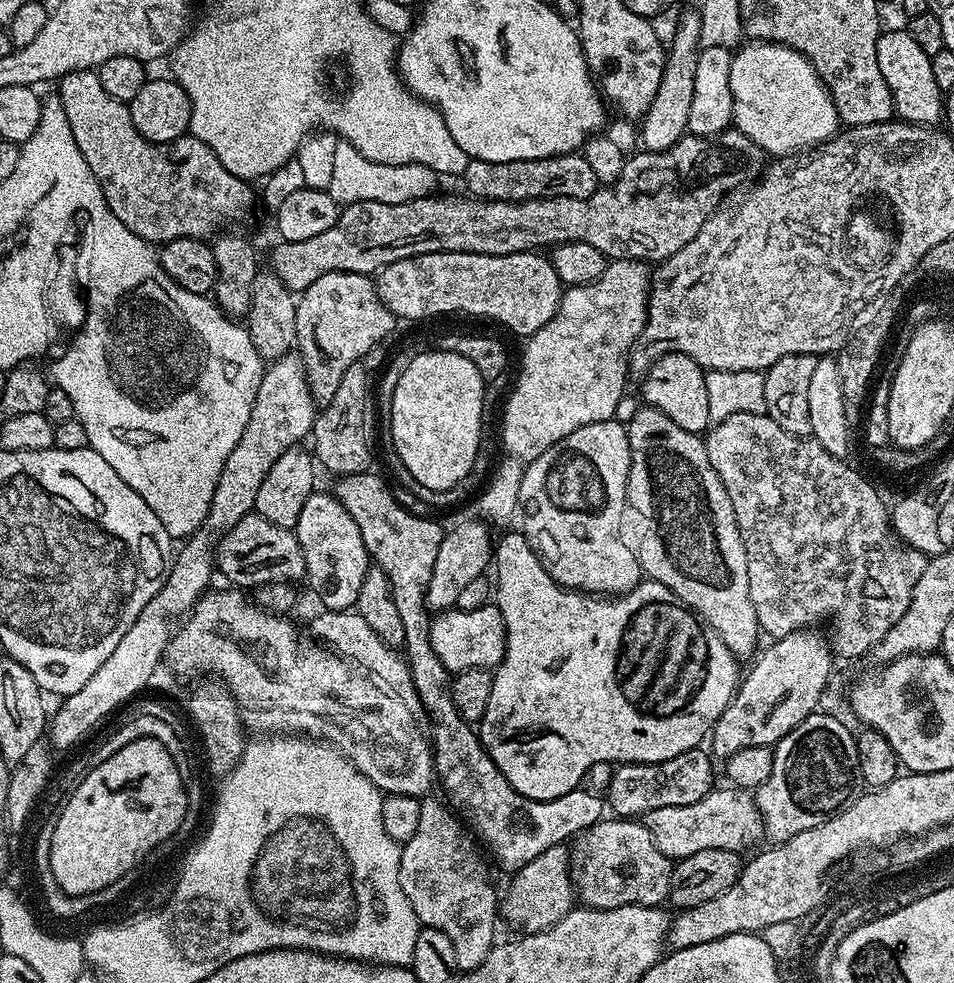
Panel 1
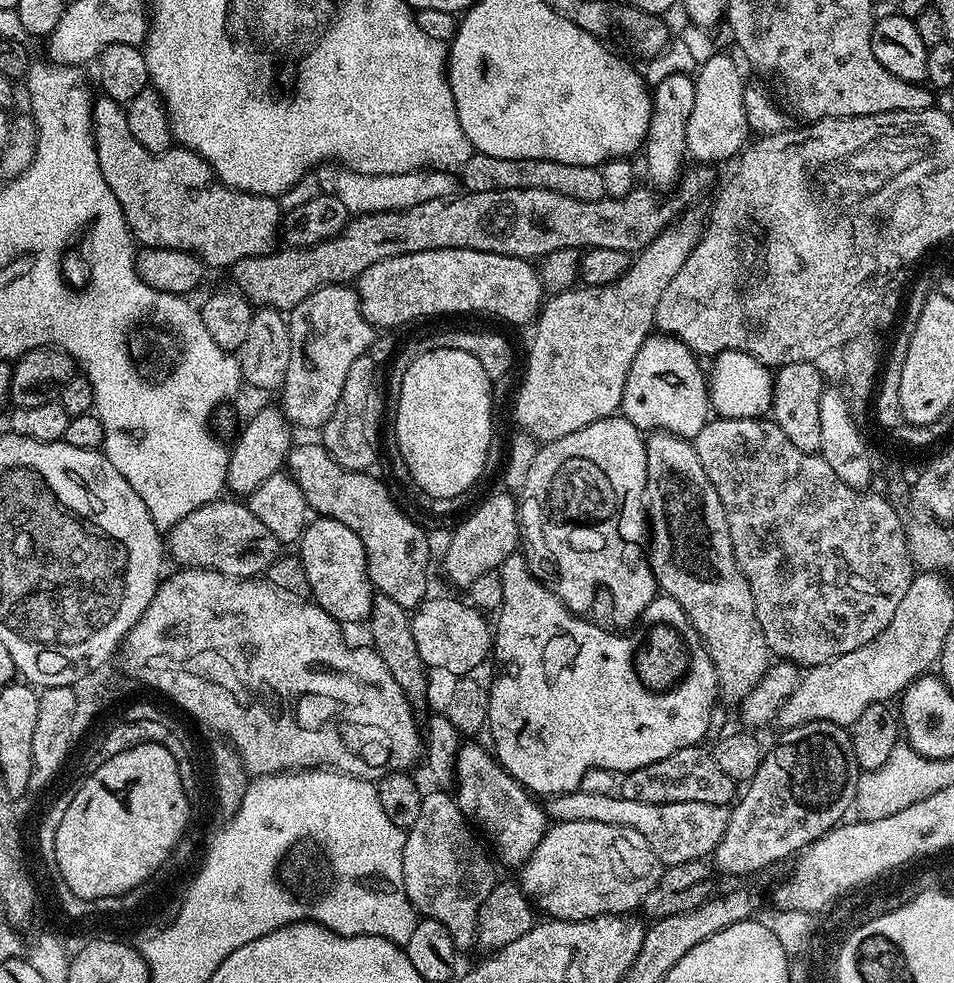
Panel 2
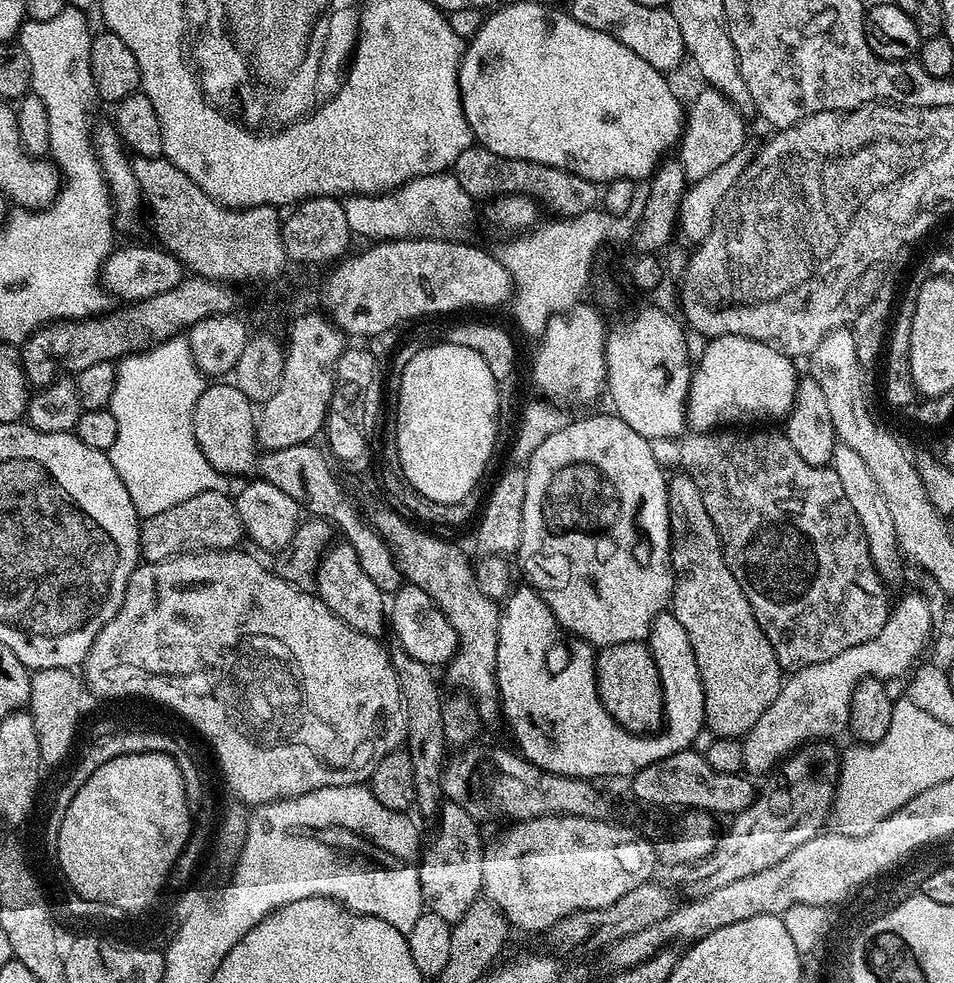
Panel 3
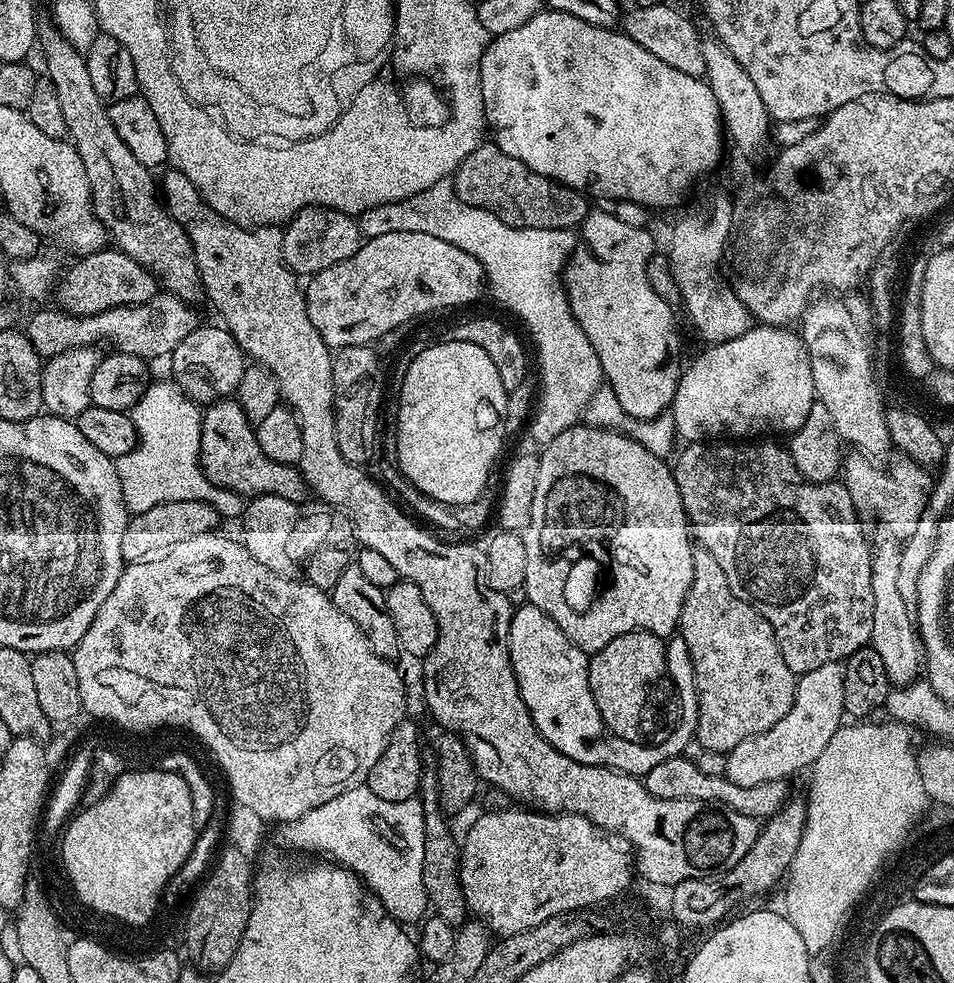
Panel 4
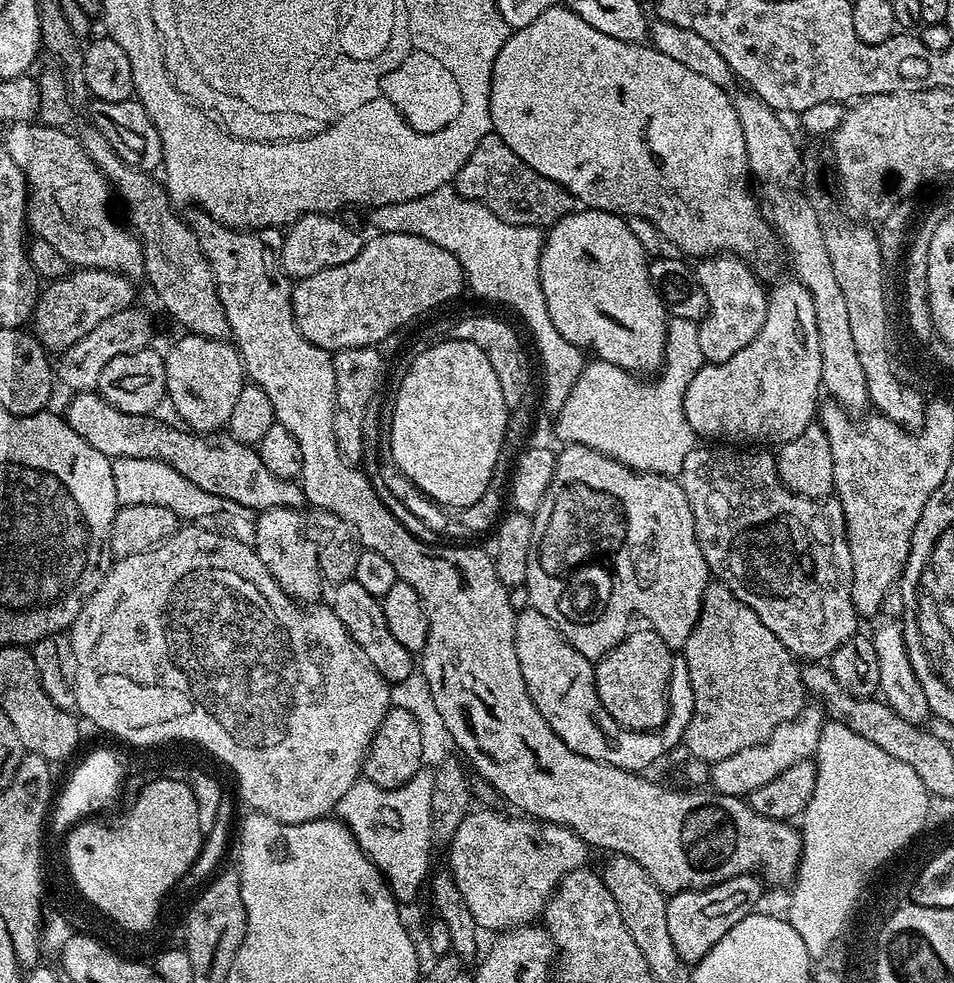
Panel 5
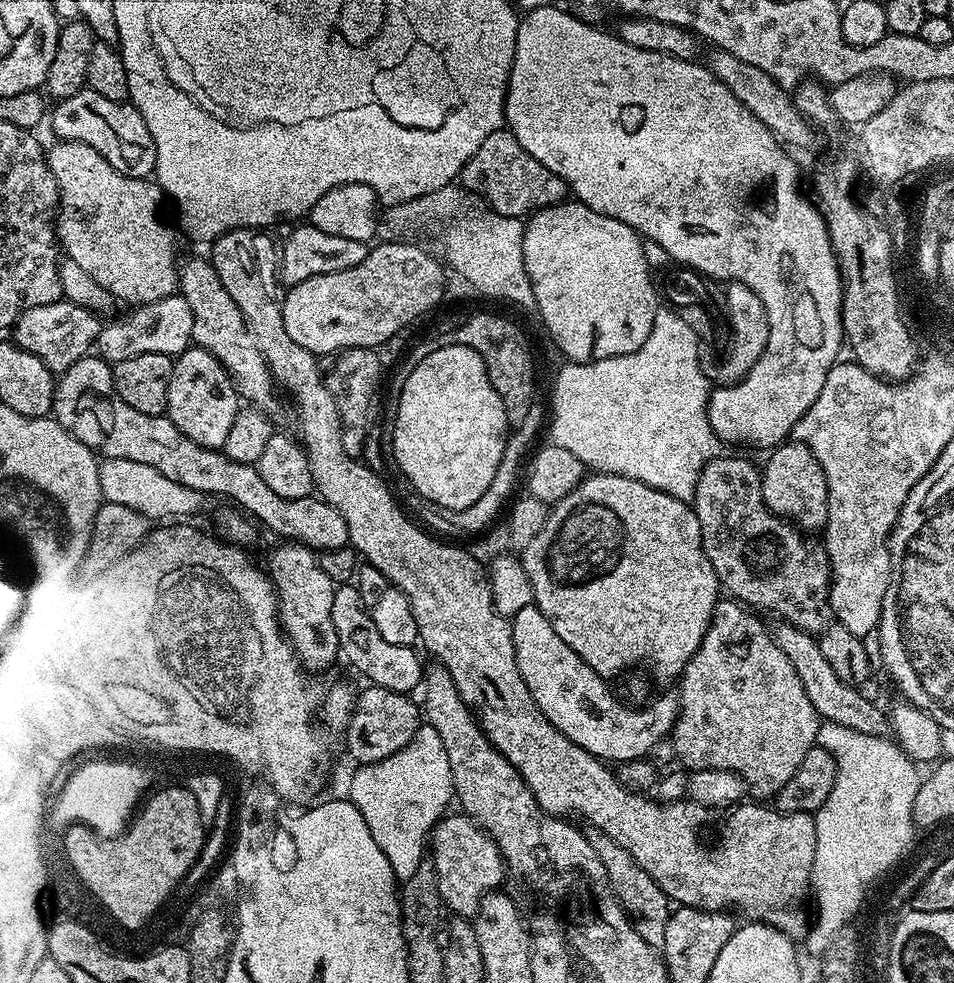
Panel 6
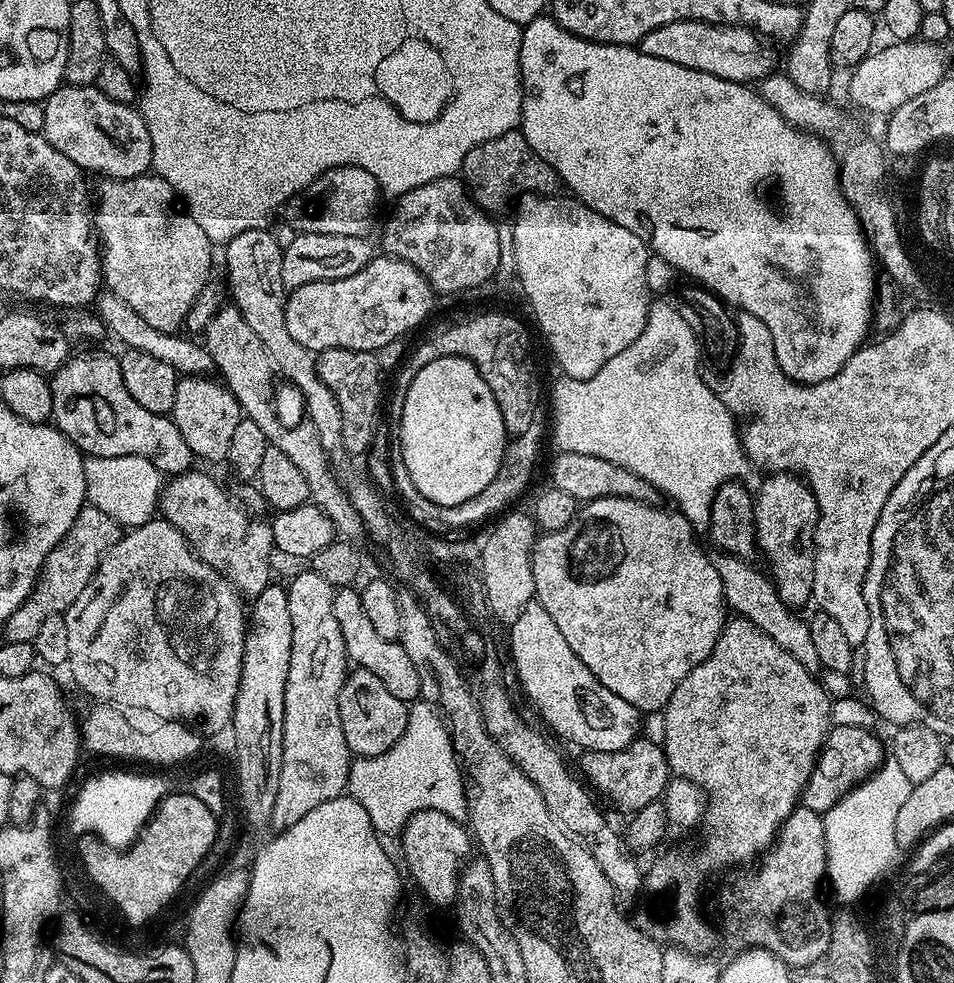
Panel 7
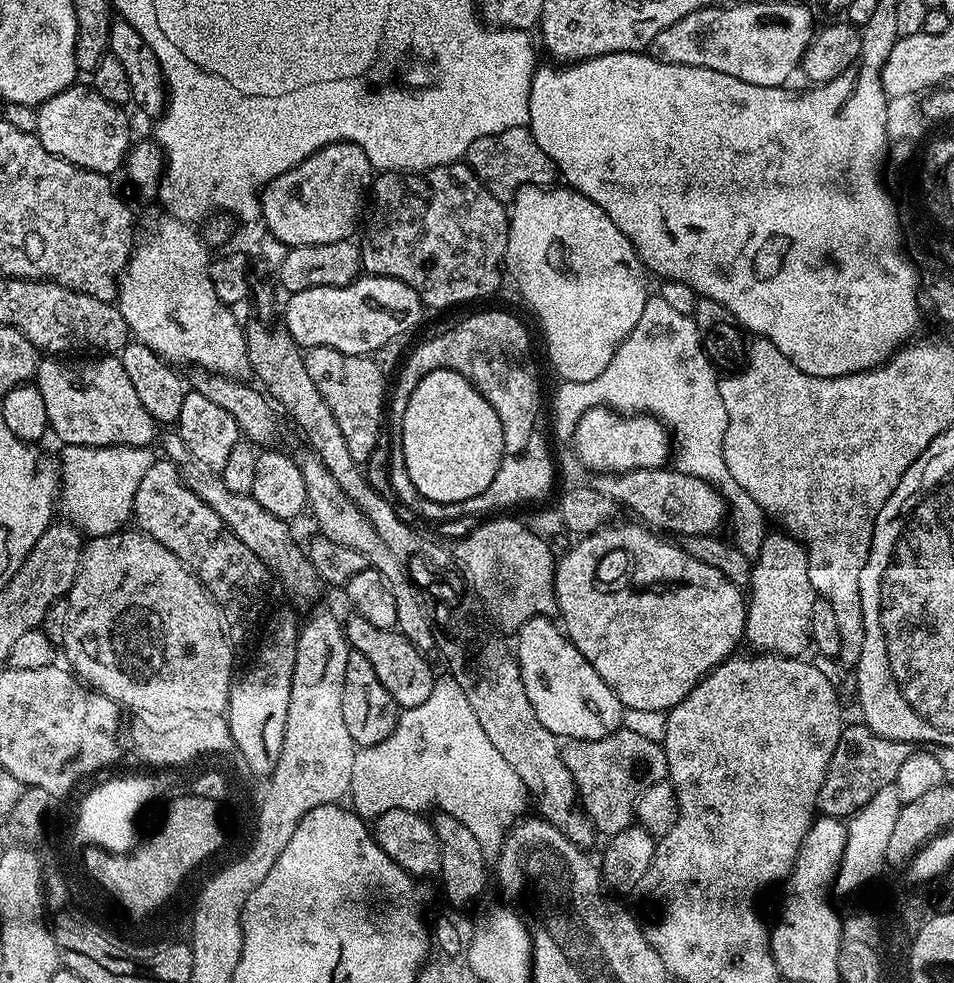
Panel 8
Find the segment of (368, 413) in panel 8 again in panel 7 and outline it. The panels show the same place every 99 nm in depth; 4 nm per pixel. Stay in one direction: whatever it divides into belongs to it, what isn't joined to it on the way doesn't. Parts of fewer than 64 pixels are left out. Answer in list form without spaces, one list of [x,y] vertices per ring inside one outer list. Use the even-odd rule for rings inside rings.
[[[345,348],[322,350],[316,356],[316,373],[326,382],[330,394],[338,402],[338,410],[342,410],[342,442],[343,451],[352,456],[363,457],[368,451],[378,431],[376,423],[382,416],[382,400],[380,404],[380,377],[382,371],[376,361],[375,352],[355,352]]]

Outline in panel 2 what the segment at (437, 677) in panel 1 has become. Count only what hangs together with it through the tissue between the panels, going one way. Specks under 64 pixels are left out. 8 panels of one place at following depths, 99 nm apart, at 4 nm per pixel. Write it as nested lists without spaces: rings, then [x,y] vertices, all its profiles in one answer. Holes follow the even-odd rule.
[[[465,741],[456,752],[454,799],[465,816],[472,817],[488,836],[501,862],[518,868],[547,832],[547,813],[541,803],[476,742]]]

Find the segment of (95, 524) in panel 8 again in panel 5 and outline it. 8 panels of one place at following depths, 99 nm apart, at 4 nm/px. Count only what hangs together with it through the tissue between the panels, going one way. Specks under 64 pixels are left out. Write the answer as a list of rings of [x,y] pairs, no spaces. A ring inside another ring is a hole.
[[[118,456],[112,460],[112,473],[117,505],[166,506],[174,510],[176,517],[184,522],[208,522],[211,516],[229,516],[244,524],[253,523],[253,509],[238,506],[238,502],[230,502],[230,498],[218,498],[218,494],[206,494],[206,490],[198,490],[194,482],[186,482],[178,470],[160,460]]]

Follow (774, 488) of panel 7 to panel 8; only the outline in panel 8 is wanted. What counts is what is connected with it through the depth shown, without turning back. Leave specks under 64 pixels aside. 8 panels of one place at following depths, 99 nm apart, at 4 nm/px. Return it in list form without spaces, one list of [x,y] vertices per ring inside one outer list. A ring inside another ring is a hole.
[[[783,530],[769,531],[764,537],[758,558],[752,565],[752,579],[750,589],[752,596],[746,600],[746,615],[744,617],[744,640],[749,644],[749,649],[757,653],[774,652],[781,656],[803,657],[807,648],[810,648],[808,635],[808,619],[814,611],[814,602],[818,599],[814,586],[810,582],[810,562],[808,551],[794,536],[788,535]]]

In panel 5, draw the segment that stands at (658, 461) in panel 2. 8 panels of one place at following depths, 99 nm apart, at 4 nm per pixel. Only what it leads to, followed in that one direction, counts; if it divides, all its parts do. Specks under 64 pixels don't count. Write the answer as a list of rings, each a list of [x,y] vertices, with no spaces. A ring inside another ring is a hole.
[[[712,582],[704,591],[700,617],[690,638],[686,638],[682,659],[688,667],[690,686],[694,686],[694,714],[682,741],[683,747],[688,747],[688,756],[715,762],[734,755],[738,750],[763,744],[772,737],[779,724],[796,719],[806,707],[804,683],[800,680],[801,665],[796,657],[778,642],[778,638],[774,638],[774,634],[770,634],[766,622],[762,622],[746,602],[734,598],[725,584]]]

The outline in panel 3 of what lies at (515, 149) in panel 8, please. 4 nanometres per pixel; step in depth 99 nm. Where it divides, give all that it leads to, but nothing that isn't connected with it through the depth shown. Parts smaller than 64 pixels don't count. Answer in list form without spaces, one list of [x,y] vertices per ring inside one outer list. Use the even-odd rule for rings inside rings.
[[[473,146],[462,150],[454,169],[460,189],[473,201],[487,202],[497,196],[529,196],[537,204],[548,208],[556,218],[581,216],[597,207],[602,192],[598,185],[582,178],[578,174],[570,174],[554,166],[542,166],[538,162],[526,162],[518,158],[502,158],[502,154],[494,154],[490,150]]]

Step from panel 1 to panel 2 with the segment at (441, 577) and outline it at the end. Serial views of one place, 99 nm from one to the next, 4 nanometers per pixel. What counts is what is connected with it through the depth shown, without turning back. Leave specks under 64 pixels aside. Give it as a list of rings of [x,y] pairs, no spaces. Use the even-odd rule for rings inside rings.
[[[507,491],[490,495],[486,500],[481,499],[464,522],[460,523],[453,532],[444,552],[444,576],[452,584],[457,584],[460,590],[467,590],[472,583],[482,578],[482,574],[497,571],[506,558],[515,555],[521,541],[519,505],[517,499]]]

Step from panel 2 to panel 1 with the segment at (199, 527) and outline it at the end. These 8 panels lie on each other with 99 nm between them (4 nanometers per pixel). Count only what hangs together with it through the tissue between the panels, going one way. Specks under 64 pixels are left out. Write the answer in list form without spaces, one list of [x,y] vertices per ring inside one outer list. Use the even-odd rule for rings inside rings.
[[[255,514],[242,518],[242,522],[238,522],[216,543],[214,564],[219,575],[221,572],[229,585],[240,590],[255,590],[270,582],[290,584],[305,579],[302,546],[298,546],[295,531],[274,526],[274,522]]]

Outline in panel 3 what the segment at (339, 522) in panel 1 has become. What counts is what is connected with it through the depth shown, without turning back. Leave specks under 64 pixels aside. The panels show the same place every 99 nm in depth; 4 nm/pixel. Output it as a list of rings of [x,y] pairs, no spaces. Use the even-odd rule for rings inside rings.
[[[352,542],[333,543],[320,560],[316,575],[316,592],[320,601],[338,618],[342,618],[354,630],[367,636],[383,637],[386,632],[386,596],[378,590],[376,581],[369,569],[360,565],[357,545]]]

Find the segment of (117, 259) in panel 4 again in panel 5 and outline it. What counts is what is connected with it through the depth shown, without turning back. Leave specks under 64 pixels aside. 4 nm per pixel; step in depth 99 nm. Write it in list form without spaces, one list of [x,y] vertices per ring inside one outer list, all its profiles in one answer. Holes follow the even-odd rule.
[[[82,268],[69,271],[68,275],[53,280],[41,291],[40,299],[36,301],[36,306],[32,310],[30,317],[30,328],[40,345],[48,349],[49,353],[59,354],[66,351],[78,338],[86,338],[94,326],[99,326],[101,322],[106,322],[106,318],[114,318],[122,310],[133,307],[136,292],[132,289],[133,281],[120,272],[111,272],[101,268]]]

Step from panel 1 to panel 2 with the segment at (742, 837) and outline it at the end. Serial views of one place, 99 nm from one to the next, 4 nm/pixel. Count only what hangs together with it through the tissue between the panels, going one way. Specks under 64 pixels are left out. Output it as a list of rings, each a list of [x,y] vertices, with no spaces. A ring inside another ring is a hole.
[[[577,790],[551,797],[546,804],[547,819],[552,822],[606,822],[610,826],[626,826],[638,830],[638,834],[642,834],[642,838],[646,838],[646,842],[650,842],[650,850],[654,850],[654,854],[664,866],[711,857],[716,851],[718,842],[722,842],[722,834],[726,834],[730,812],[727,807],[719,804],[707,804],[706,802],[670,802],[669,804],[630,802],[630,798],[619,794],[607,796],[604,792],[584,791]]]

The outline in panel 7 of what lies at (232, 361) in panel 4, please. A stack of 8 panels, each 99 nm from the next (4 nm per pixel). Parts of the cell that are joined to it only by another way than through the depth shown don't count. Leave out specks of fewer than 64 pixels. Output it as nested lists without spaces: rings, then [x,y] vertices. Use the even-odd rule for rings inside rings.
[[[211,375],[180,376],[176,381],[174,406],[170,415],[178,426],[178,434],[182,434],[186,446],[190,446],[193,457],[227,461],[230,438],[242,419],[240,404],[227,384]]]

